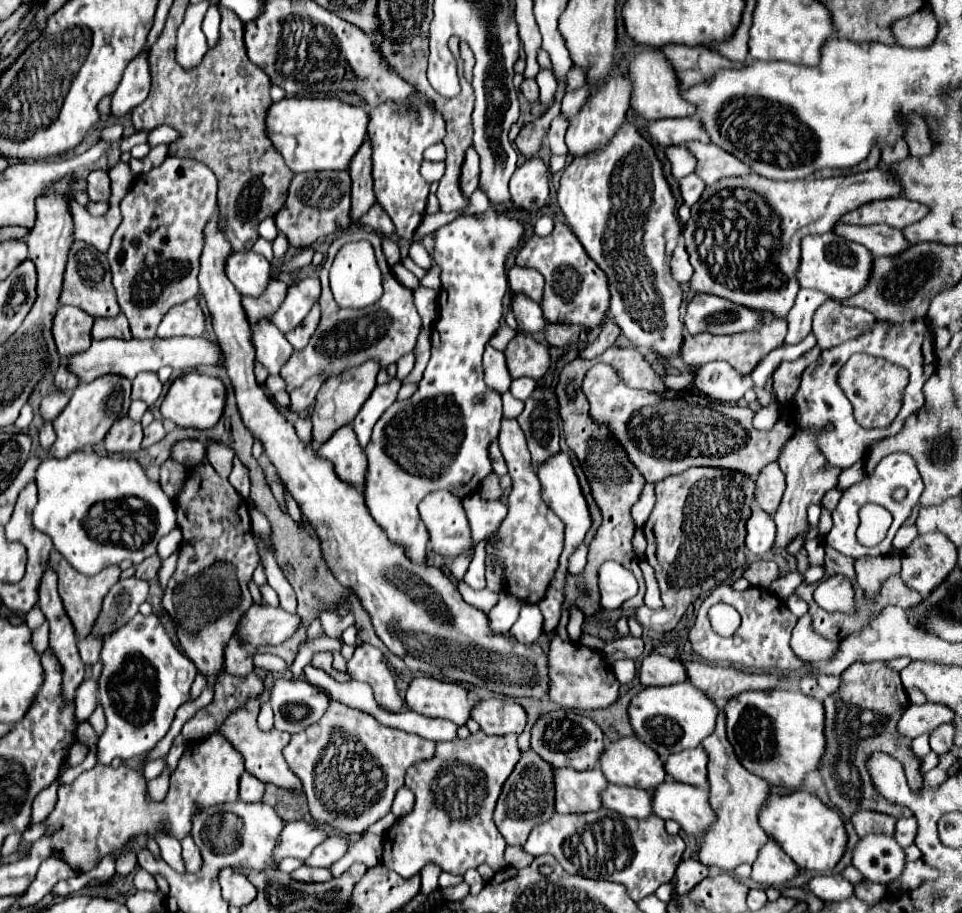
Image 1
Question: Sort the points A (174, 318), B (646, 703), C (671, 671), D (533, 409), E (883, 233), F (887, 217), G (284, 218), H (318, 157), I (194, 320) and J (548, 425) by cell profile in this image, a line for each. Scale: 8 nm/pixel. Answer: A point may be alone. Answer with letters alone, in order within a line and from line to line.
A I
B
C
D J
E
F
G
H

